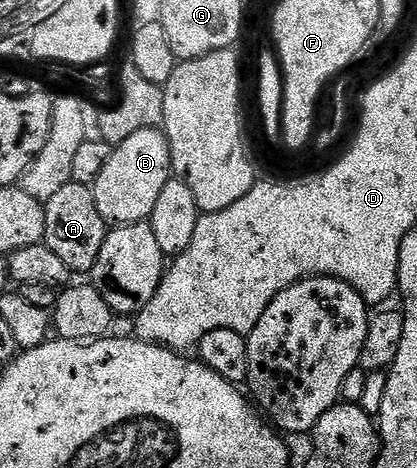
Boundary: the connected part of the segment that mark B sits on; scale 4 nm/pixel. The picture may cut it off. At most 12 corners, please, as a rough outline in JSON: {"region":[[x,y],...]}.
{"region":[[140,129],[92,184],[110,225],[147,222],[171,177],[170,146]]}

